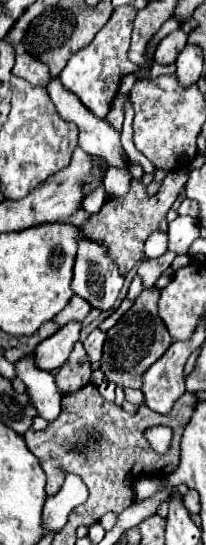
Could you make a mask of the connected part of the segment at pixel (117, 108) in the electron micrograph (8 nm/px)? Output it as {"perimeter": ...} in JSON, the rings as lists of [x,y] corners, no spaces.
{"perimeter":[[[118,93],[112,102],[110,111],[106,117],[118,132],[121,132],[122,130],[122,124],[124,121],[124,105],[128,98],[128,95]]]}

